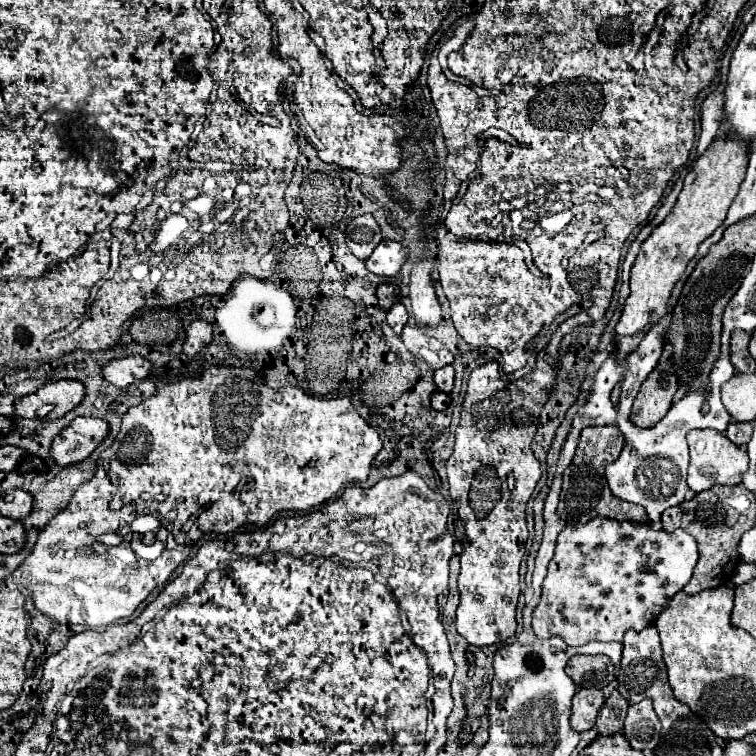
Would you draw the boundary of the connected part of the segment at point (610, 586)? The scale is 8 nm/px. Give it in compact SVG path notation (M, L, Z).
M596 517L584 525L566 527L558 535L556 553L548 565L542 599L534 611L532 627L540 639L562 637L572 647L586 645L590 641L622 641L628 629L642 631L656 623L668 599L682 591L690 581L698 557L696 539L680 529L666 533L664 529L652 529L652 525L646 523L620 523L604 517Z

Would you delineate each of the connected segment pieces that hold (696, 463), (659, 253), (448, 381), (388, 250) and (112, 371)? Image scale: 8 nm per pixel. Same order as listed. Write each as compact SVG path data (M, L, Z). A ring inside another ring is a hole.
M696 429L688 433L690 445L690 467L688 467L688 487L694 493L706 491L714 485L736 485L742 481L742 473L748 471L748 455L736 447L726 435L714 429Z
M730 135L714 139L704 155L698 157L692 171L686 175L684 189L680 191L670 215L642 243L642 251L630 271L630 297L626 299L622 317L616 325L616 345L620 361L626 359L626 355L634 347L638 347L646 331L650 331L650 327L654 327L666 315L672 287L684 273L690 259L696 255L698 245L706 237L710 237L726 219L726 211L746 175L748 149L750 143L734 139ZM662 231L670 231L670 239Z
M448 365L444 369L438 369L436 375L434 375L434 381L438 385L438 391L450 393L454 389L454 367Z
M382 241L378 249L374 249L372 257L366 259L366 267L376 273L376 275L386 275L386 277L394 277L400 273L402 265L406 263L408 255L404 251L404 245L400 245L398 241Z
M140 355L114 359L104 365L104 379L116 387L128 387L136 381L148 379L150 375L152 375L152 363Z

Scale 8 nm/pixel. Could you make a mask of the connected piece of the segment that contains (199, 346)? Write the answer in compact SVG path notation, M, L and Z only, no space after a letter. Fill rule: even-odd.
M194 321L188 329L186 329L186 341L184 341L184 347L182 351L188 355L188 357L194 357L196 353L200 353L206 345L212 343L212 325L208 321Z

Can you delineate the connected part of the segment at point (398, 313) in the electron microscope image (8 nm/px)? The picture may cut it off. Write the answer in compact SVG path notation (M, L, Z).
M396 303L396 305L388 311L386 321L388 321L388 325L394 329L394 333L400 335L402 329L404 329L404 325L408 323L408 311L406 311L406 307L404 307L402 303Z

